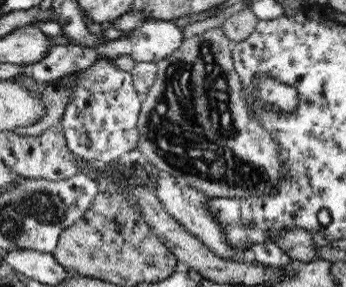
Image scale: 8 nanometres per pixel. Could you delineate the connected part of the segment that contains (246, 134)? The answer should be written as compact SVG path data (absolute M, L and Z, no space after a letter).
M221 27L211 28L205 30L201 35L195 34L189 39L183 40L182 45L180 45L176 51L172 51L170 55L166 55L164 59L160 59L160 61L157 62L158 67L155 82L152 84L148 95L144 96L141 103L141 111L137 123L138 130L140 131L138 148L143 157L145 157L145 160L156 166L164 175L174 178L184 177L193 188L204 192L208 198L226 196L232 199L244 199L254 196L275 194L276 189L279 188L279 183L291 177L288 176L288 172L282 167L284 165L284 160L280 158L278 144L272 140L268 131L265 131L255 119L251 119L249 109L247 109L247 105L241 94L243 85L239 73L235 70L235 65L233 64L232 45L232 41L226 37Z

